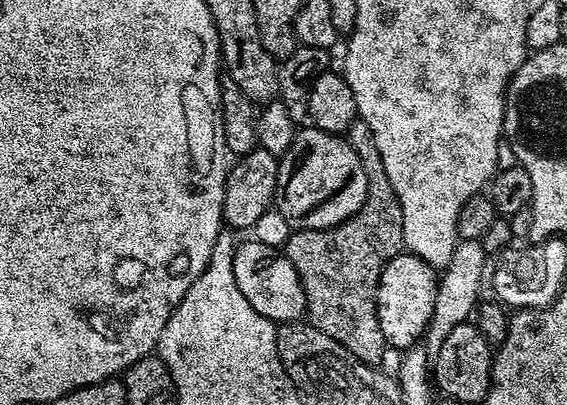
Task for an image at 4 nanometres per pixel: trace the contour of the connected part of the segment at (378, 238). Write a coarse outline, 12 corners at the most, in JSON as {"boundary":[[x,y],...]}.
{"boundary":[[375,133],[347,138],[367,197],[347,221],[294,230],[308,322],[380,364],[377,290],[402,254],[403,209]]}

